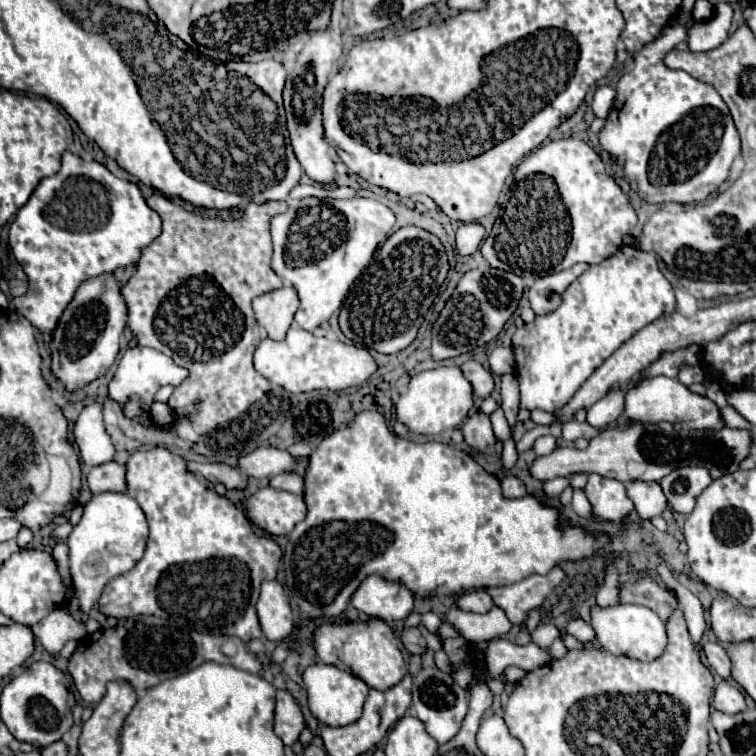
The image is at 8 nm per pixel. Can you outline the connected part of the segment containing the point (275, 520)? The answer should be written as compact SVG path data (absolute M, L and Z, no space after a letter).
M273 487L259 489L241 505L247 507L247 515L255 521L255 525L267 529L273 535L289 535L291 529L303 521L307 513L301 495L275 491Z

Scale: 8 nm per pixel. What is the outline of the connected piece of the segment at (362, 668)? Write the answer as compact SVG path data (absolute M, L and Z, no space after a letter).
M381 619L369 621L347 621L347 623L321 623L313 633L313 647L317 659L323 663L337 665L339 669L351 671L361 677L369 687L389 689L403 679L407 673L407 653L401 645L401 639L393 633L393 629Z

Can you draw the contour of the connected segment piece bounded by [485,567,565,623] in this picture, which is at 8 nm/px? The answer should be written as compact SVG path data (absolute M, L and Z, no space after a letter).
M555 567L547 575L531 575L515 585L495 587L485 591L491 595L493 603L507 613L509 621L525 623L527 613L533 607L541 607L547 601L547 597L557 589L557 585L561 585L563 581L565 581L565 571L561 567Z

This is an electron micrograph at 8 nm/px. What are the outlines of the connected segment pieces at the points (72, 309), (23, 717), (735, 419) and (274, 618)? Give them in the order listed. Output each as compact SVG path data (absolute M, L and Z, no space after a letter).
M103 273L83 281L59 319L51 341L51 369L63 381L67 391L85 387L93 379L105 375L115 363L123 329L127 325L127 301L121 295L121 283L113 273Z
M33 663L21 675L13 677L1 693L1 719L17 741L39 745L41 749L59 741L73 725L67 705L69 691L63 685L65 675L51 663Z
M729 405L723 407L723 409L721 409L721 415L723 415L727 427L747 427L749 431L753 431L753 425L751 425L747 419L743 419L733 407L729 407Z
M265 581L257 601L257 615L263 635L269 641L285 639L293 629L293 609L279 581Z

